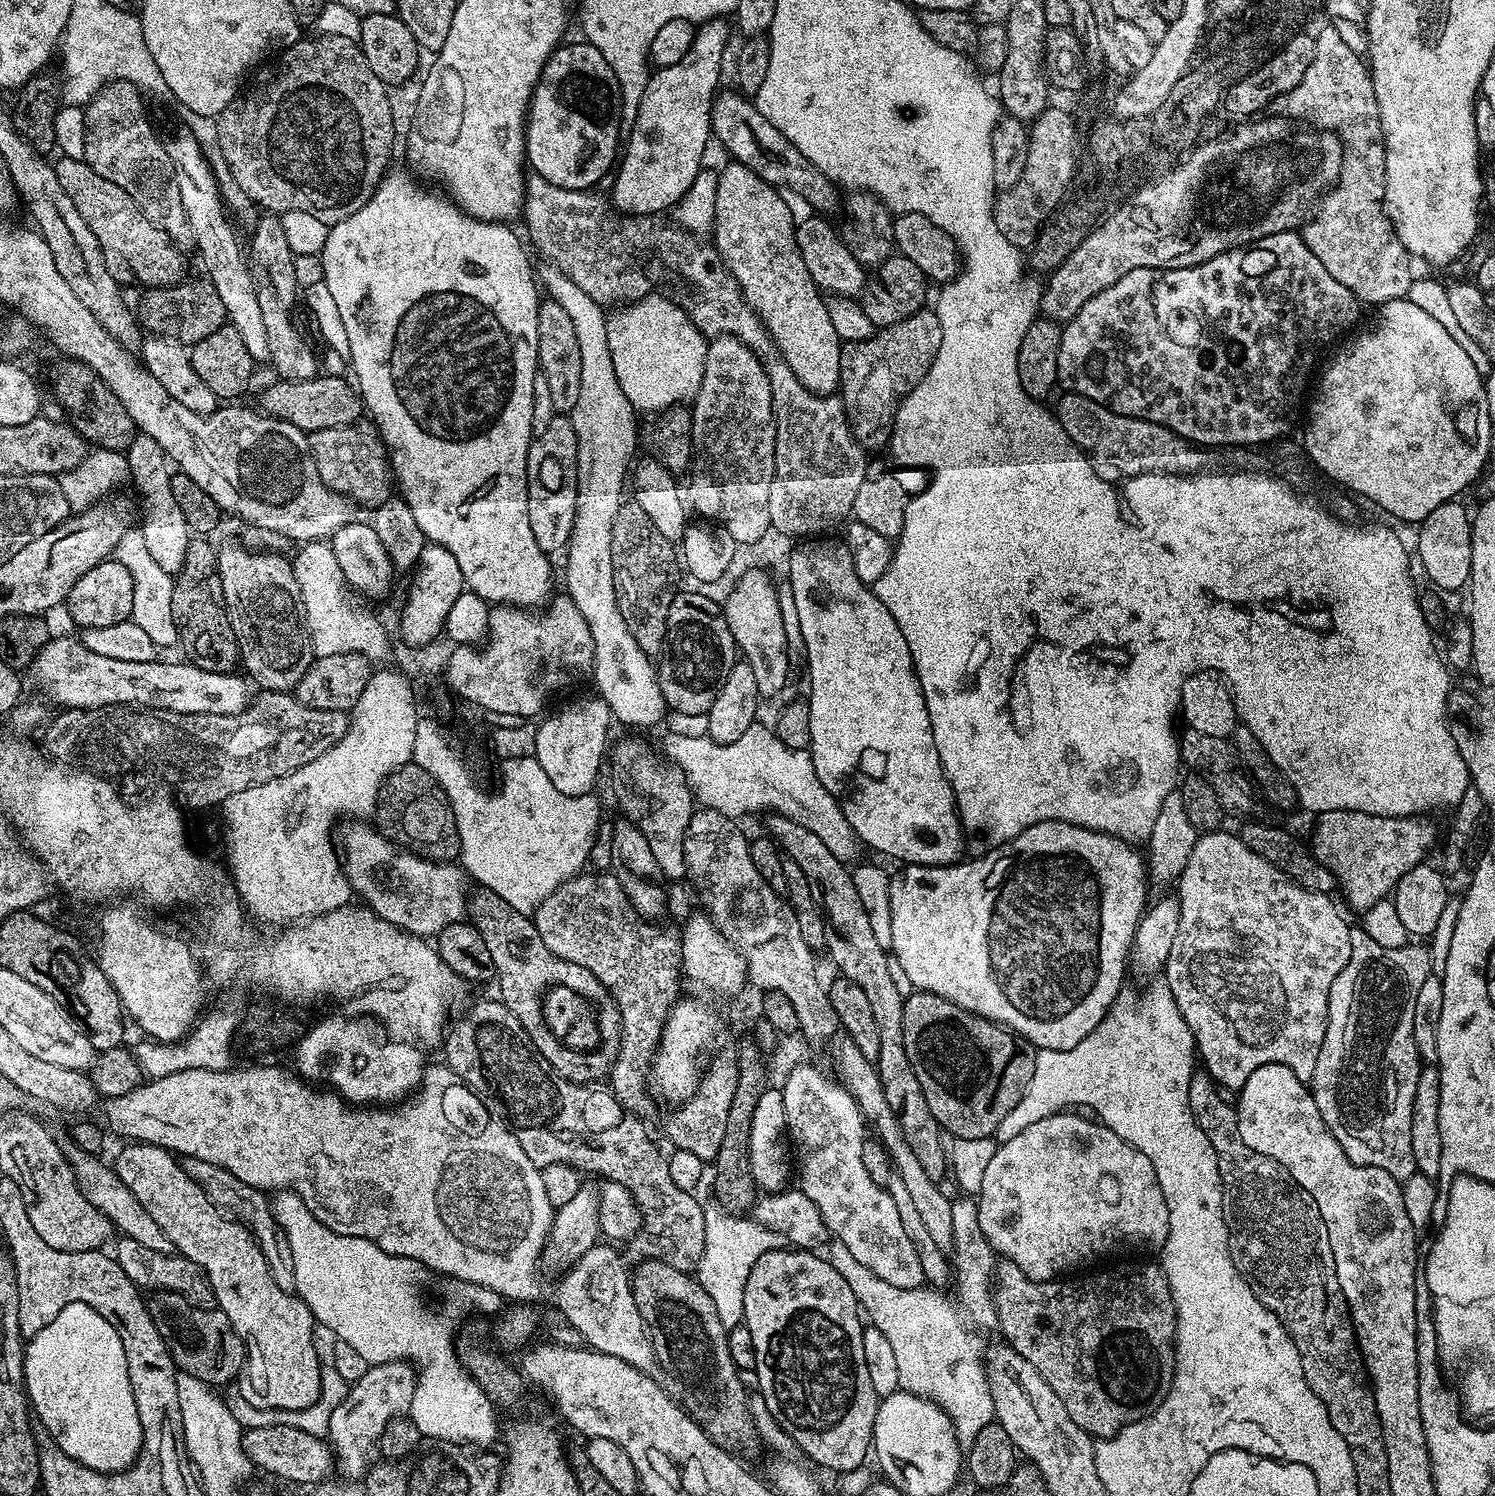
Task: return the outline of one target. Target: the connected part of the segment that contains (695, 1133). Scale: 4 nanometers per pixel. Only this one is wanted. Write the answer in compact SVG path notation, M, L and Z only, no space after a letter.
M731 1055L716 1056L712 1065L703 1069L698 1090L690 1099L683 1101L680 1108L668 1120L664 1132L677 1149L696 1154L703 1162L715 1161L722 1138L725 1137L726 1118L733 1105L734 1092L738 1085L739 1068Z

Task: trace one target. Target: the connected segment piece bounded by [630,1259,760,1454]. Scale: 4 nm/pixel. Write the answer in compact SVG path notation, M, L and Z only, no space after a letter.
M641 1259L639 1263L630 1272L632 1293L638 1306L638 1314L642 1314L644 1324L648 1327L648 1336L654 1346L659 1371L664 1371L680 1387L679 1399L684 1411L704 1429L704 1433L718 1447L733 1454L754 1451L760 1444L760 1436L756 1433L756 1424L752 1421L751 1410L748 1409L748 1392L740 1381L742 1372L731 1360L729 1329L724 1328L719 1321L718 1311L715 1310L710 1295L706 1294L695 1275L674 1270L674 1266L666 1266L666 1262L657 1260Z

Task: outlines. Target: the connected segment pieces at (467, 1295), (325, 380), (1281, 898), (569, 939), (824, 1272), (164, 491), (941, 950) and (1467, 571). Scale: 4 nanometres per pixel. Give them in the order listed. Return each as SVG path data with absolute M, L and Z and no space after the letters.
M277 1191L270 1203L274 1218L282 1226L294 1254L295 1295L306 1302L317 1325L334 1330L337 1340L344 1340L348 1345L354 1346L354 1350L358 1350L358 1354L362 1354L362 1358L366 1358L370 1366L395 1360L406 1360L418 1366L416 1389L408 1412L414 1426L418 1426L421 1437L432 1442L455 1440L473 1446L491 1445L491 1440L496 1436L498 1412L490 1398L486 1398L478 1382L474 1382L472 1375L460 1367L460 1357L456 1355L454 1339L452 1340L452 1327L467 1312L476 1310L499 1313L506 1304L504 1297L494 1290L486 1290L486 1286L452 1280L445 1283L448 1285L444 1288L445 1300L440 1308L441 1313L435 1312L423 1300L424 1291L428 1288L429 1269L417 1260L386 1254L386 1250L361 1236L343 1236L330 1230L310 1212L306 1202L294 1191Z
M317 374L310 380L277 379L275 383L261 394L259 407L267 415L290 422L306 434L343 424L354 424L361 419L362 401L359 391L343 376Z
M1217 830L1214 832L1205 832L1197 839L1194 850L1190 850L1190 858L1186 862L1186 868L1182 870L1178 881L1178 899L1180 901L1180 917L1178 918L1178 934L1174 934L1174 946L1170 946L1170 954L1168 960L1162 969L1163 979L1168 981L1170 986L1170 994L1174 994L1174 1002L1178 1002L1178 1010L1182 1012L1182 1018L1186 1018L1186 1026L1190 1026L1190 1034L1194 1034L1194 1042L1199 1059L1202 1061L1203 1071L1207 1072L1221 1089L1238 1090L1246 1082L1246 1078L1250 1078L1250 1074L1254 1074L1254 1070L1258 1070L1258 1066L1266 1066L1267 1064L1281 1064L1282 1066L1290 1066L1290 1070L1294 1070L1294 1074L1299 1080L1311 1081L1314 1074L1314 1066L1318 1062L1318 1050L1322 1050L1322 1038L1326 1038L1326 1030L1328 1029L1328 1007L1330 1006L1330 986L1334 986L1334 978L1338 978L1338 974L1342 974L1342 966L1346 966L1346 962L1350 962L1350 924L1344 921L1342 913L1336 909L1337 902L1331 895L1326 893L1315 893L1310 890L1304 890L1300 884L1294 881L1286 874L1282 874L1282 870L1278 870L1278 866L1274 866L1270 862L1266 862L1266 858L1258 858L1258 854L1254 854L1254 850L1250 850L1250 846L1246 846L1246 842L1240 840L1239 835L1235 831Z
M596 872L593 876L574 876L558 886L558 890L554 890L554 894L550 894L536 908L534 923L538 934L542 934L542 942L546 942L546 950L563 960L572 960L578 966L586 966L586 970L590 970L590 974L594 974L594 978L598 978L598 982L602 982L614 998L620 1011L620 1053L612 1063L610 1087L625 1109L636 1110L632 1108L640 1108L644 1104L646 1073L656 1049L660 1047L660 1035L668 1012L676 1005L682 992L680 938L675 931L672 933L656 928L660 926L639 916L620 889L618 878L604 872Z
M795 1246L776 1248L766 1254L762 1254L758 1258L758 1262L750 1270L749 1278L746 1280L745 1310L742 1324L749 1328L754 1342L754 1350L756 1351L754 1376L756 1376L757 1386L760 1387L760 1396L764 1399L765 1410L784 1427L785 1434L814 1463L821 1464L824 1468L829 1468L833 1474L839 1474L859 1468L865 1463L864 1459L867 1456L869 1459L870 1449L874 1444L872 1435L874 1434L878 1397L875 1394L874 1385L870 1380L869 1371L867 1370L865 1351L862 1346L863 1332L866 1324L862 1319L862 1309L856 1303L854 1290L850 1290L850 1285L846 1282L846 1278L842 1278L842 1274L838 1274L838 1270L834 1270L831 1260L825 1258L823 1255L820 1255L821 1257L816 1255L820 1254Z
M143 434L133 435L126 449L126 455L130 484L140 491L141 500L138 500L138 508L142 513L142 519L139 521L138 531L146 542L146 550L150 550L154 562L158 562L158 566L162 566L162 570L173 574L180 572L182 562L186 558L190 529L174 498L172 489L174 472L170 467L170 461L165 456L162 446L158 446L158 442L154 442L154 438Z
M1047 820L1030 826L1001 848L968 858L972 860L965 859L955 864L918 864L905 867L905 872L893 875L888 882L891 955L896 956L898 962L902 962L902 970L906 970L906 978L910 978L913 989L938 994L982 1018L1003 1024L1005 1028L1026 1038L1037 1050L1070 1050L1078 1046L1078 1042L1082 1042L1086 1034L1098 1027L1123 989L1120 987L1124 984L1124 968L1126 972L1132 951L1132 939L1136 936L1136 927L1149 903L1150 884L1146 860L1141 849L1139 852L1136 848L1139 847L1105 832L1096 832L1092 828L1083 828L1061 820Z
M1459 499L1451 500L1450 502L1446 502L1442 506L1438 506L1437 508L1431 509L1425 515L1424 519L1420 521L1418 525L1418 531L1420 533L1416 536L1416 552L1414 548L1414 556L1416 559L1416 556L1418 559L1420 559L1420 564L1422 567L1424 567L1424 572L1426 575L1428 575L1428 580L1433 589L1439 590L1441 593L1449 594L1448 592L1456 592L1459 590L1460 587L1467 585L1469 581L1472 579L1472 516L1470 515L1470 512L1467 512L1466 509L1463 508L1462 505L1460 505L1461 501Z

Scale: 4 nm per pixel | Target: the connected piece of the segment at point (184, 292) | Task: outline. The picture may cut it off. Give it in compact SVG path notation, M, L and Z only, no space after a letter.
M185 278L171 288L148 288L140 300L138 320L149 333L158 336L173 336L185 346L197 344L206 334L225 327L226 317L222 298L218 298L218 290L206 278L191 280Z

